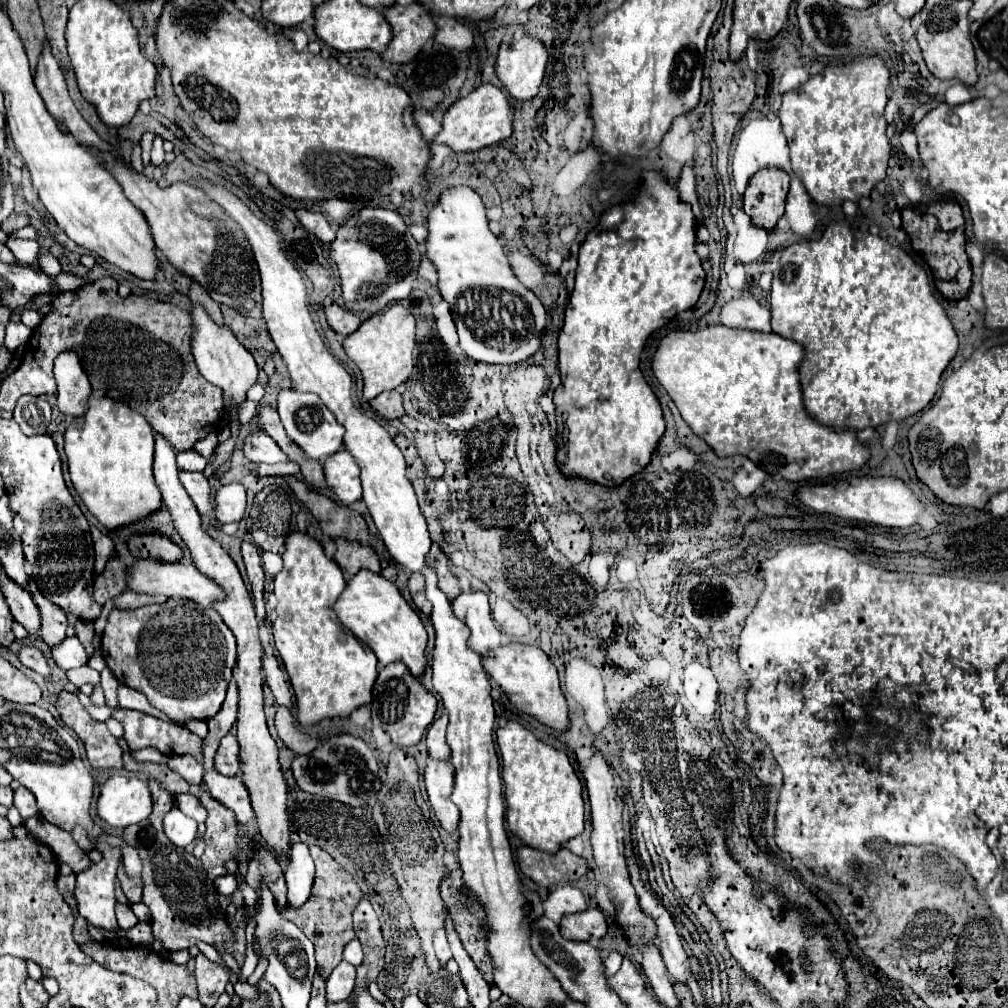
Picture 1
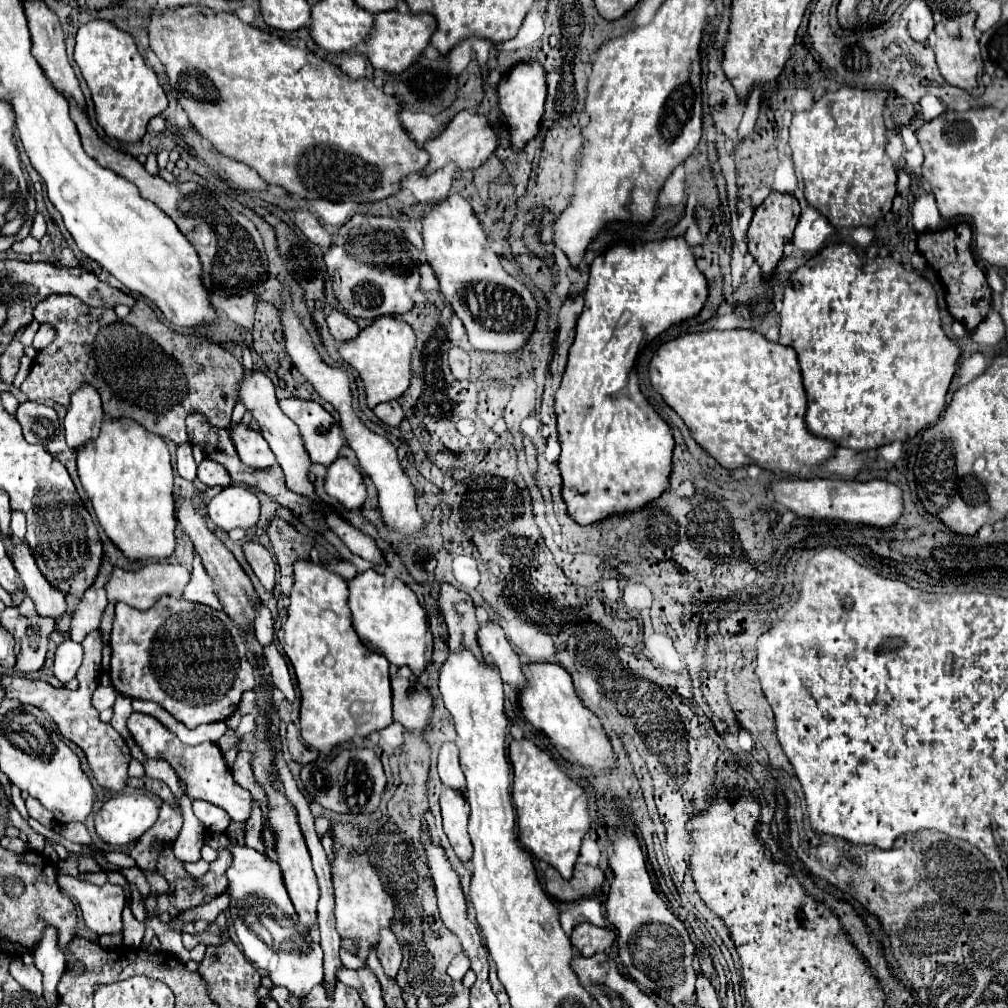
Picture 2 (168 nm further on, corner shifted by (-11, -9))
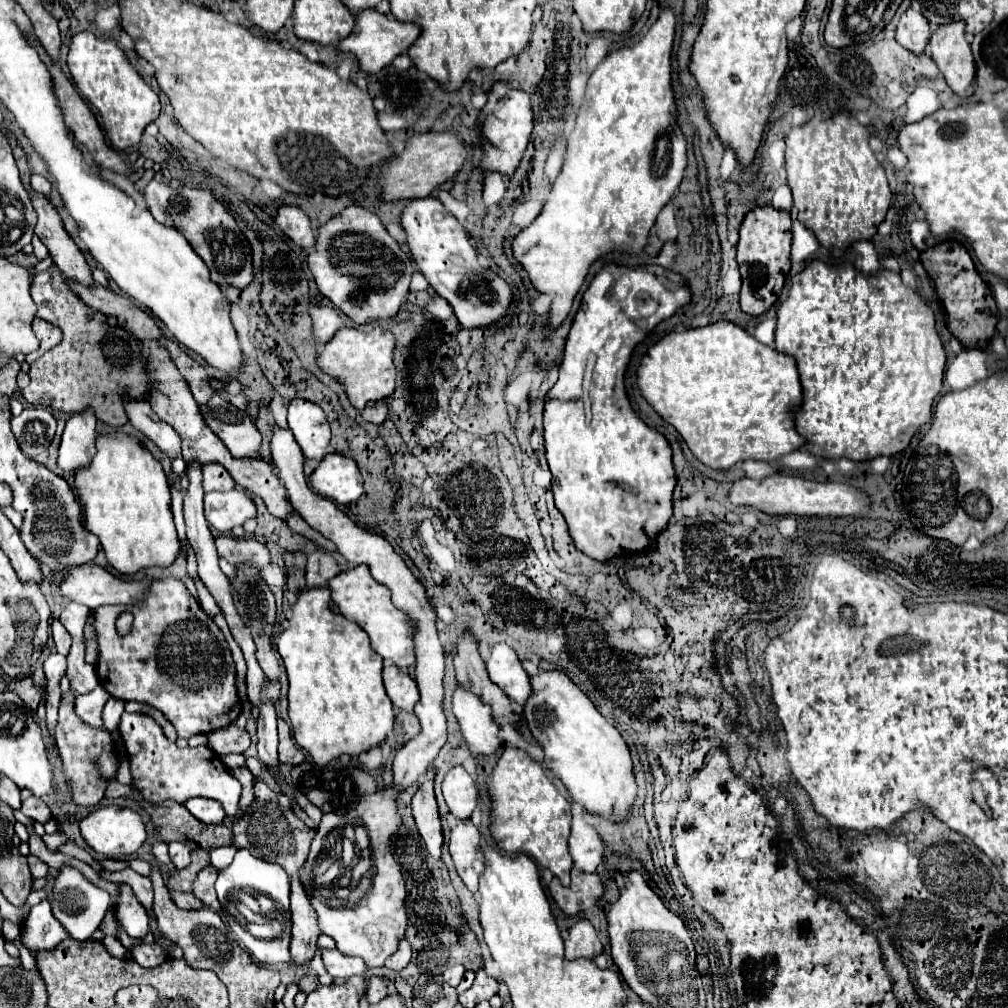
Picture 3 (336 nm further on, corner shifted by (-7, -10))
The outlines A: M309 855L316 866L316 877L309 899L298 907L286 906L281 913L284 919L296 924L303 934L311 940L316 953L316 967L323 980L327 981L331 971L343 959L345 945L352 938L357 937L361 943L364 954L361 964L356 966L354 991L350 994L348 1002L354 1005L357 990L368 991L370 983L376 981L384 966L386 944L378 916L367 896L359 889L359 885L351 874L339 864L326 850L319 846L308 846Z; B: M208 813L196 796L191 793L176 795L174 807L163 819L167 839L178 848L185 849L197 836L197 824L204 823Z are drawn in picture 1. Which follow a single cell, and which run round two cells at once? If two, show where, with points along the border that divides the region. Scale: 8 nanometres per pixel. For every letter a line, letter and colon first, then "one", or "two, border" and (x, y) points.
A: two, border (363, 894), (351, 912), (352, 930), (356, 936)
B: two, border (176, 806), (187, 815), (197, 823)

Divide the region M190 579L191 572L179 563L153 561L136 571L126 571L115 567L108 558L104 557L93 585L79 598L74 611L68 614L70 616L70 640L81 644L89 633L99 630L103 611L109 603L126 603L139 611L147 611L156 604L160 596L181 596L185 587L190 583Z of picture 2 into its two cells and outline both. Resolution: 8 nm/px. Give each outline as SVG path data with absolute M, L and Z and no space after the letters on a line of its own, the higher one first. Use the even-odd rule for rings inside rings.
M103 558L93 585L79 598L74 611L68 614L70 616L70 640L75 643L81 644L89 633L99 630L103 611L109 604L103 586L114 567L108 558Z
M153 561L151 564L142 566L136 571L126 571L117 566L114 567L114 569L111 569L110 575L107 576L103 588L106 591L109 603L126 603L126 605L130 605L130 607L139 611L147 611L156 604L160 596L181 596L185 587L190 583L190 579L191 572L187 571L185 566L179 563Z

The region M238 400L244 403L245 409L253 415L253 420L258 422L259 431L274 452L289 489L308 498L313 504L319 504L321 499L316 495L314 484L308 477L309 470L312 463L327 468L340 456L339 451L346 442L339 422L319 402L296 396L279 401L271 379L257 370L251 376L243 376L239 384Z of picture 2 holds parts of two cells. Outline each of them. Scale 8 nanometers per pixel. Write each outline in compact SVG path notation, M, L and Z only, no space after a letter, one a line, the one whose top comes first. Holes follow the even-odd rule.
M257 370L251 376L244 375L241 384L239 384L238 400L244 403L245 409L253 415L253 420L258 422L259 431L262 432L262 436L268 441L274 452L277 465L282 469L284 480L289 489L308 498L313 504L319 504L321 499L316 495L314 484L308 477L313 461L308 456L308 450L303 443L298 426L280 408L271 379L265 373Z
M291 396L279 401L279 405L285 415L298 426L310 460L326 468L332 465L334 460L340 456L341 448L346 445L344 433L335 417L319 402L309 401L307 398Z

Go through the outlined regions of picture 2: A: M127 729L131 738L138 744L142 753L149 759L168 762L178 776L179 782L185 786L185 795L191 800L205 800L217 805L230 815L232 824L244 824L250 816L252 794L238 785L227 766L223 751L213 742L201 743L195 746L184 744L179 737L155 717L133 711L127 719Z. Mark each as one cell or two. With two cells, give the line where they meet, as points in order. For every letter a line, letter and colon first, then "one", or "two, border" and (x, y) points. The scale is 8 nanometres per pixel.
A: one

